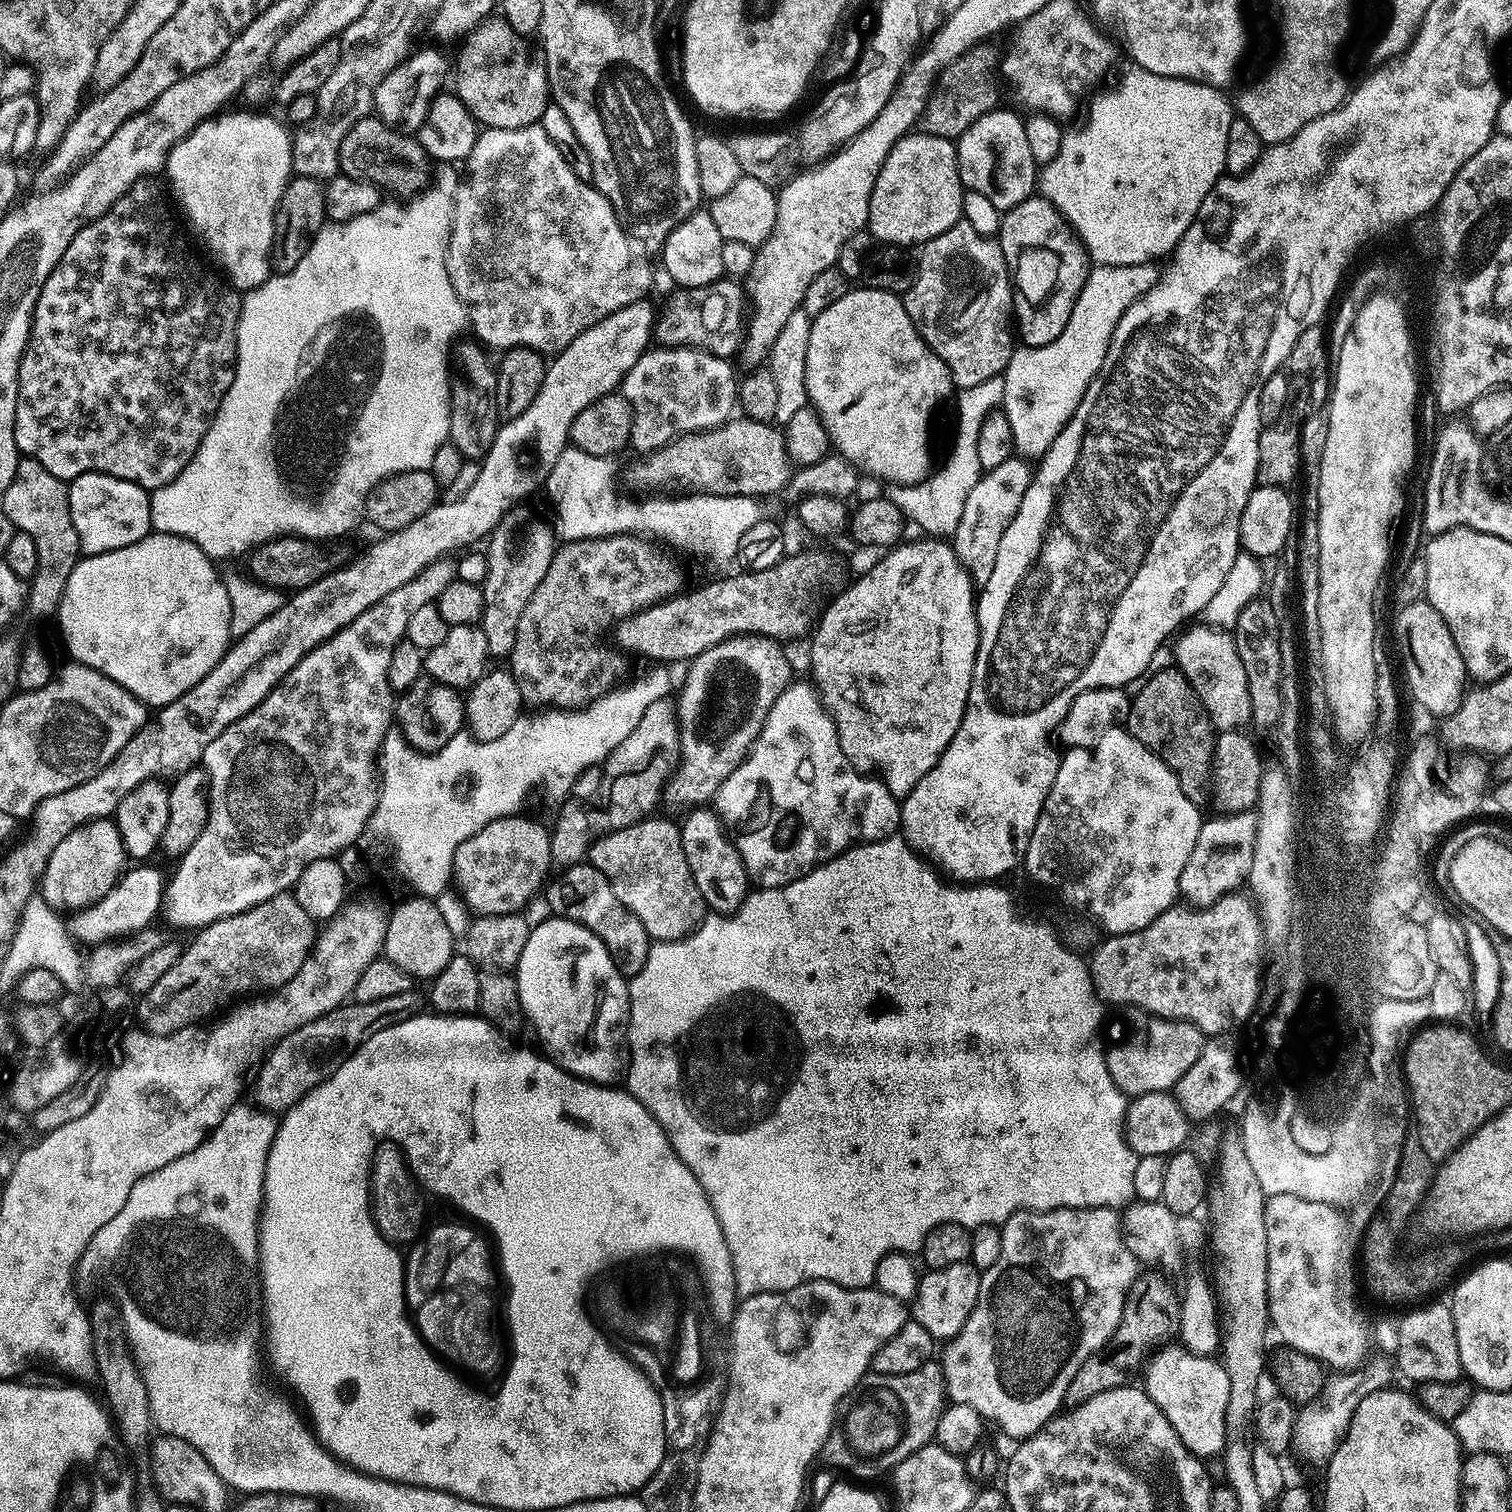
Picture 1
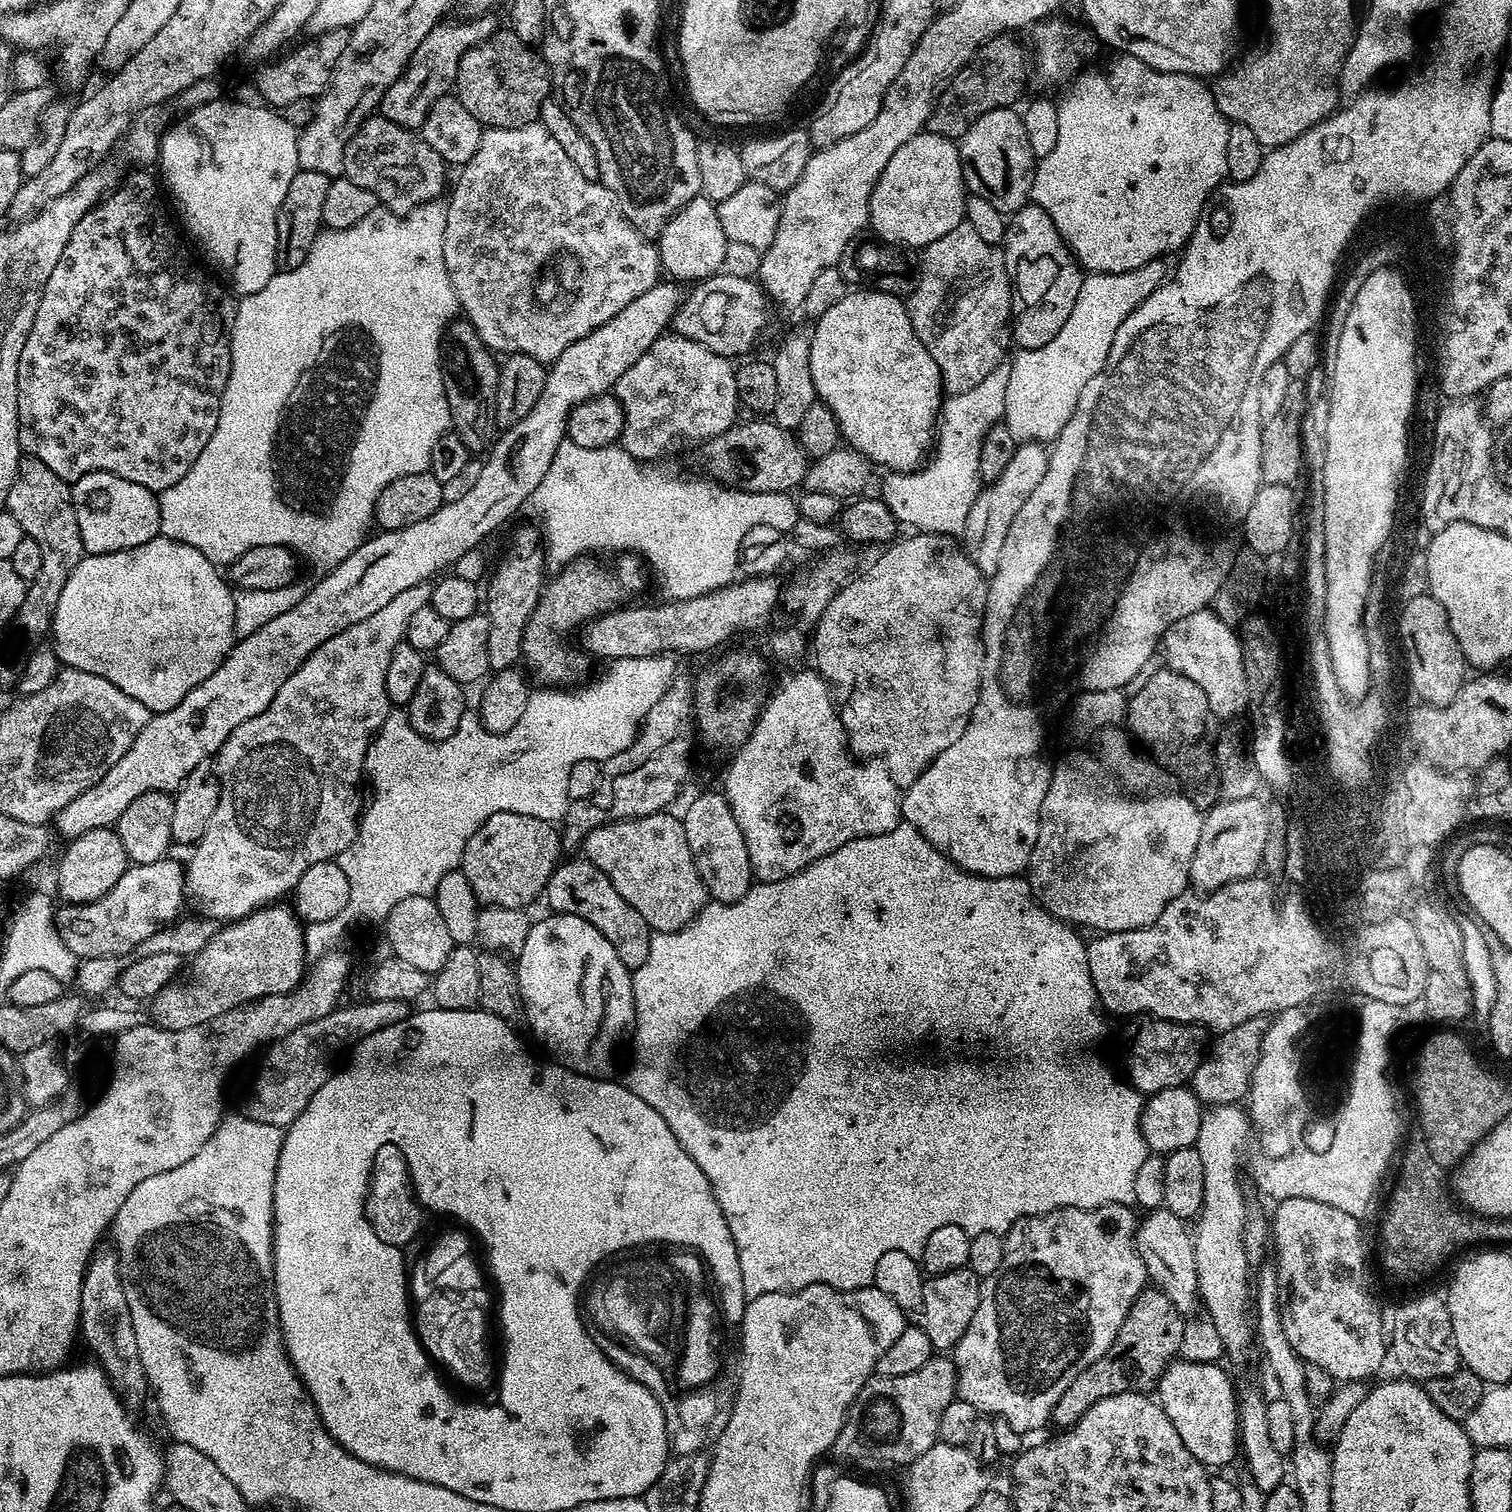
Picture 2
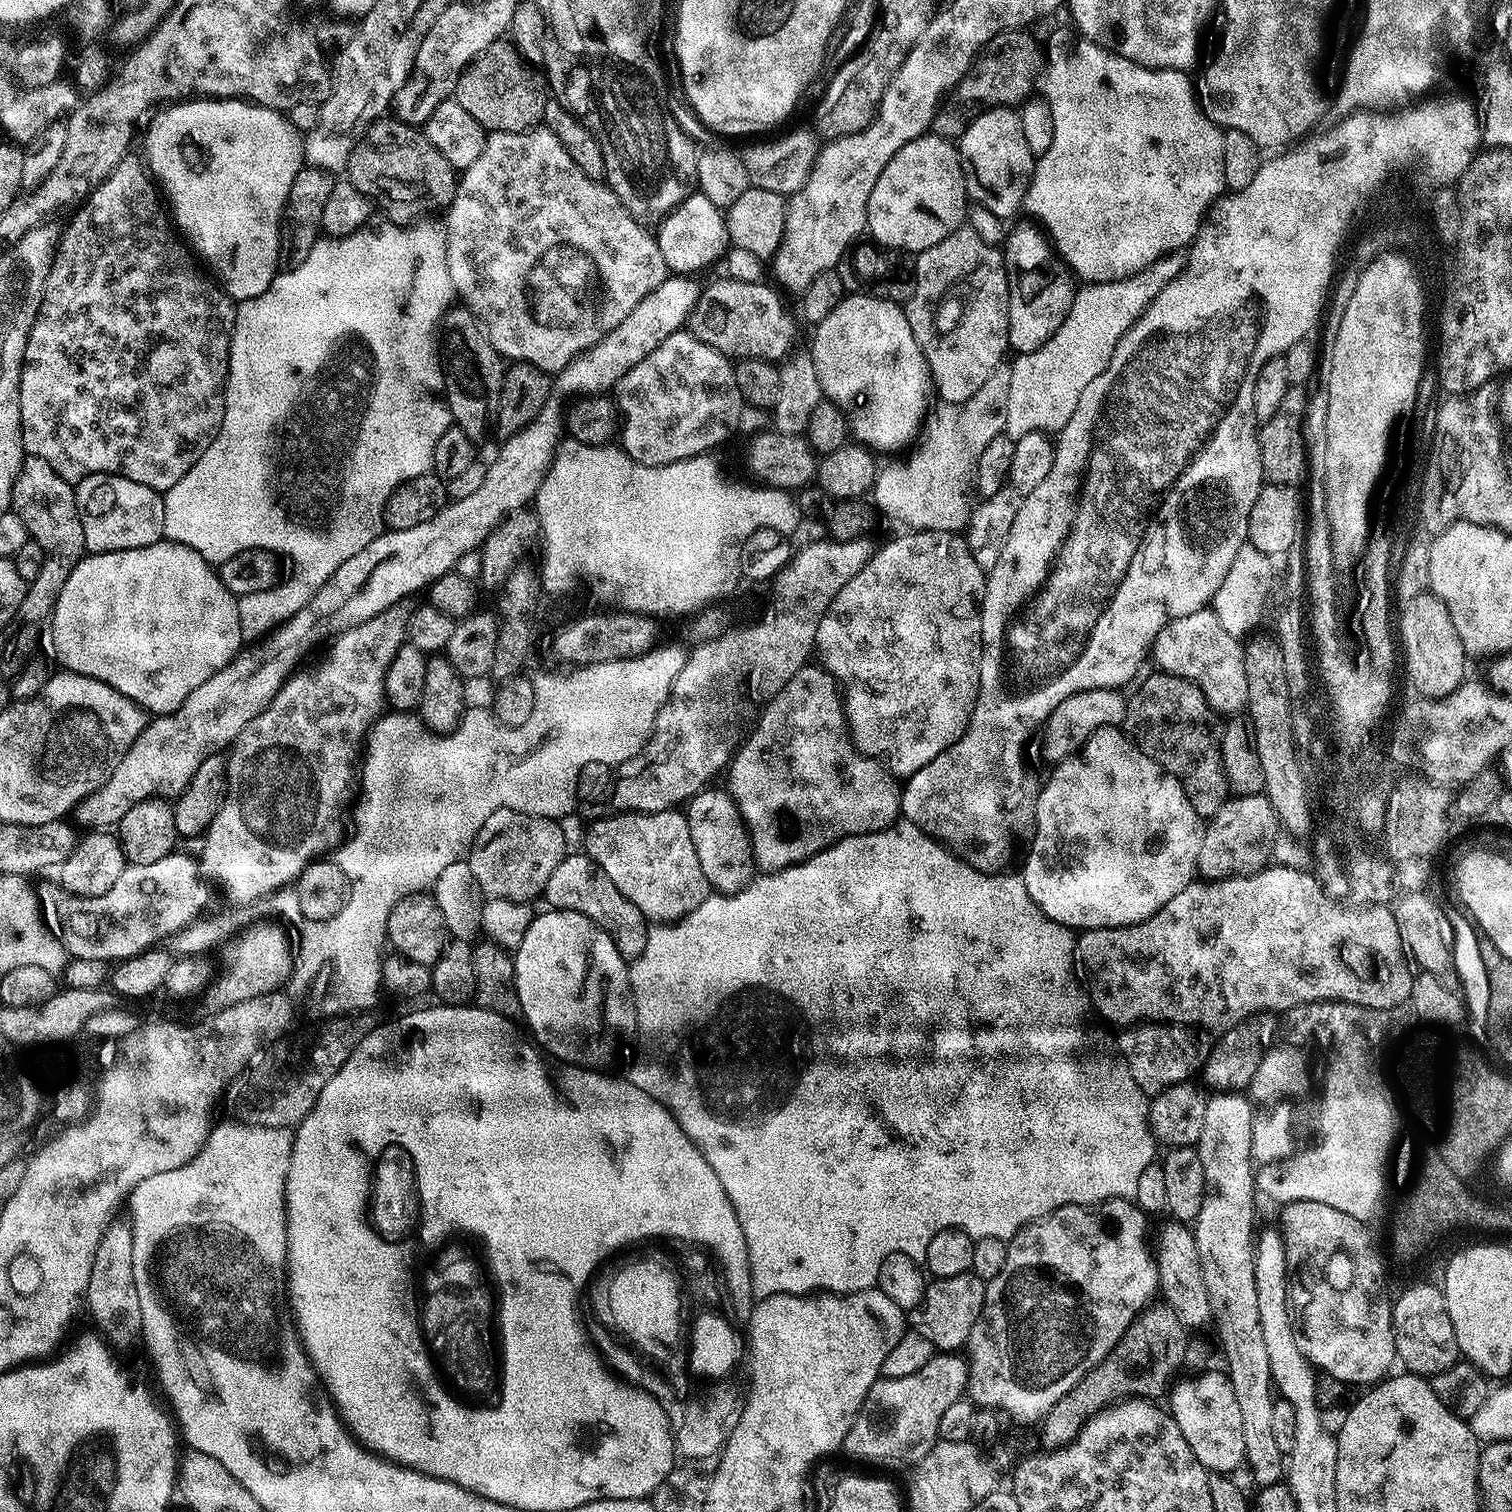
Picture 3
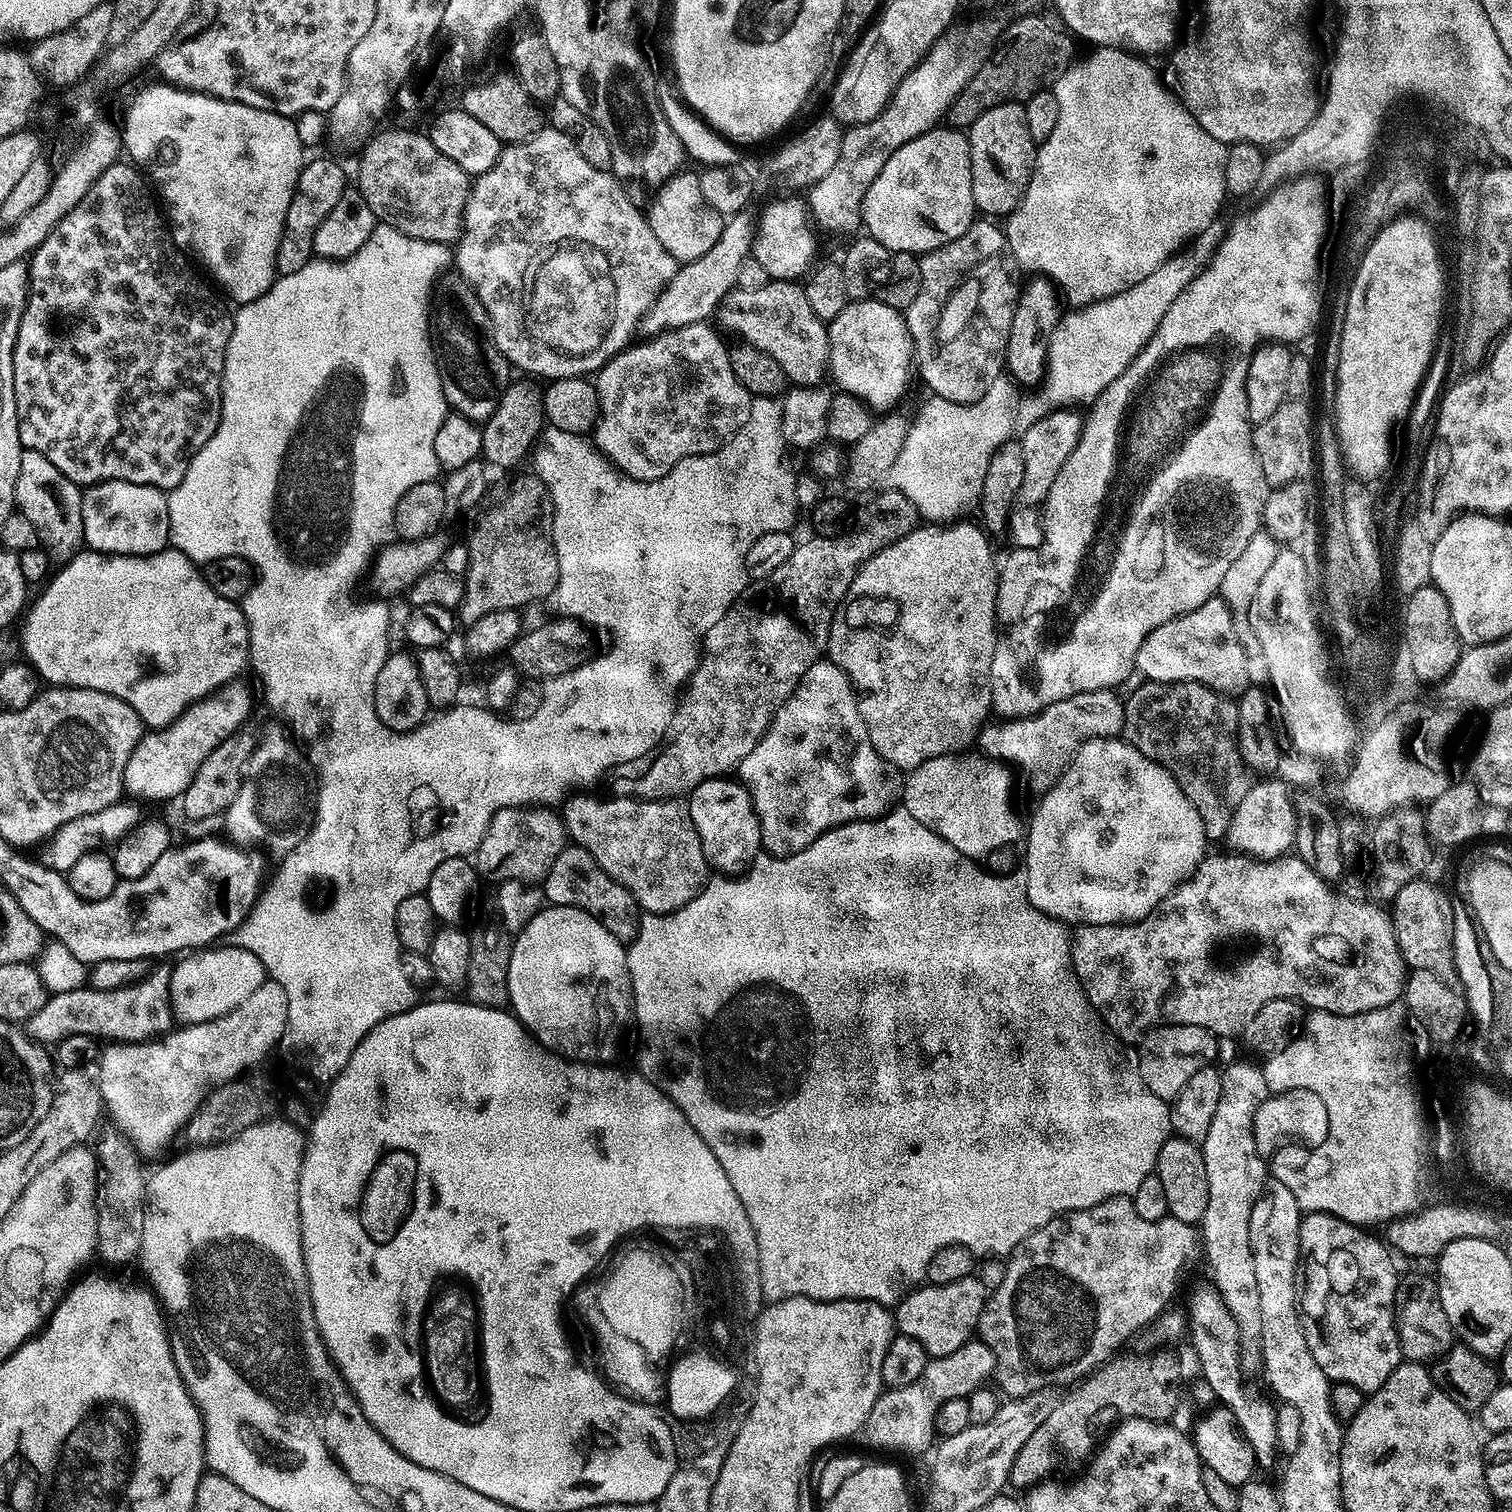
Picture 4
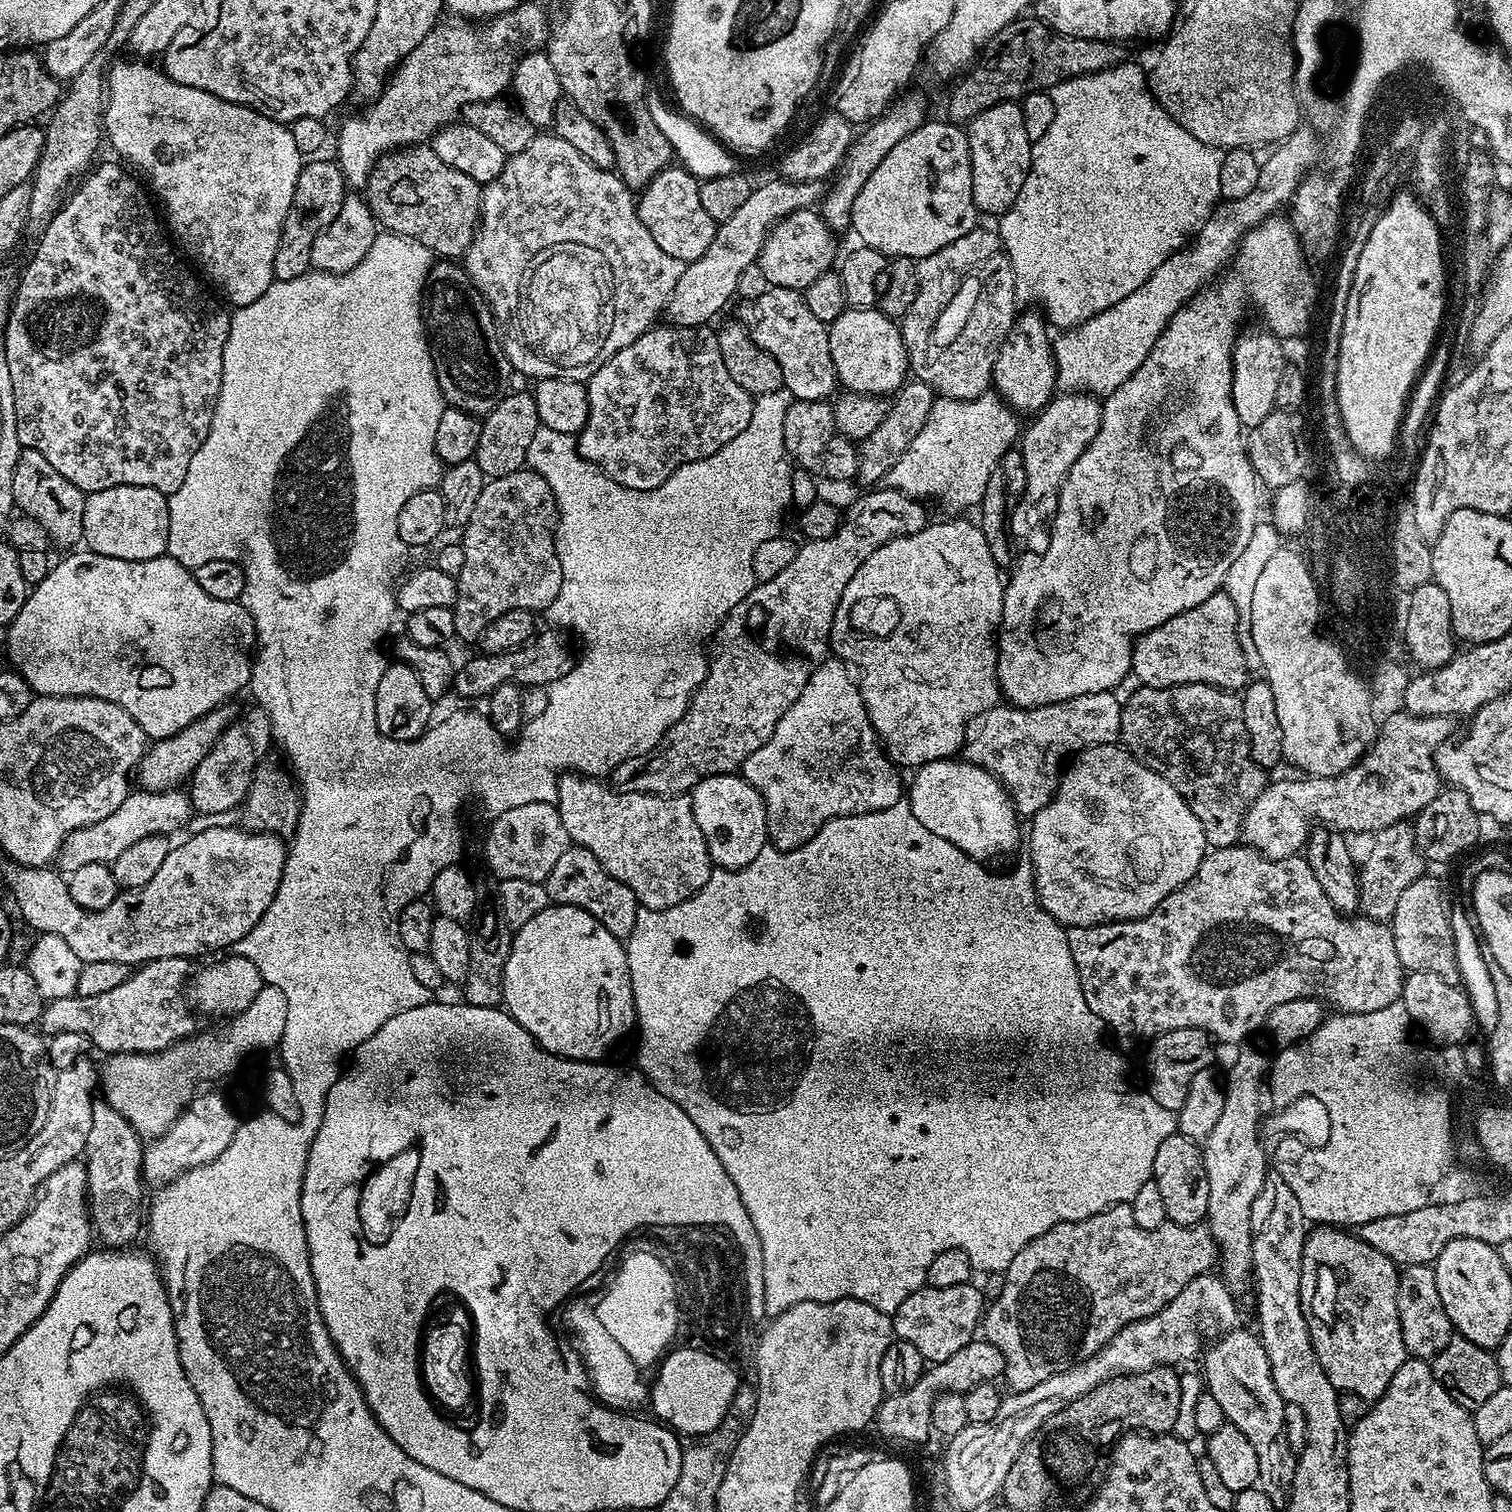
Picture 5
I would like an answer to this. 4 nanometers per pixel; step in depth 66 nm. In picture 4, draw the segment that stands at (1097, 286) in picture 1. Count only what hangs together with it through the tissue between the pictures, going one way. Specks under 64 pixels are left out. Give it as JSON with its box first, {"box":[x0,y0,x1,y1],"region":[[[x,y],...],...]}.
{"box":[1015,231,1214,426],"region":[[[1206,231],[1196,237],[1183,250],[1162,262],[1154,274],[1142,278],[1138,286],[1130,286],[1130,290],[1122,290],[1122,294],[1068,310],[1072,312],[1065,311],[1048,339],[1048,360],[1038,388],[1040,392],[1034,393],[1029,400],[1019,401],[1015,419],[1027,426],[1049,412],[1072,410],[1080,406],[1076,404],[1087,405],[1100,396],[1152,337],[1162,314],[1170,308],[1174,298],[1178,298],[1178,294],[1182,294],[1182,290],[1186,290],[1186,286],[1190,286],[1190,282],[1194,282],[1196,275],[1208,265],[1214,251],[1212,235],[1211,231]]]}

